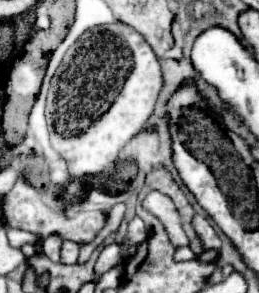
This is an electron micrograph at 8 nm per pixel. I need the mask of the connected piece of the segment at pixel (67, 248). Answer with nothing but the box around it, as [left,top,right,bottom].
[62,240,78,264]

